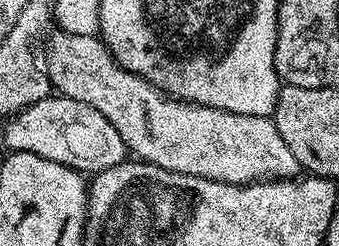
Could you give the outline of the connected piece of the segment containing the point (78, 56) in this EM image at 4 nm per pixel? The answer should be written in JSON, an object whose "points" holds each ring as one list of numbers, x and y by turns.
{"points":[[53,30,43,44,43,67,50,85,60,95,75,98,86,106,95,106,123,138,126,149,136,159,154,164,163,170,187,174,195,178,207,178,228,184,256,184,271,180,291,180,302,171,301,163,291,154,291,146,283,142,283,134,274,126,269,116,235,114,218,108,208,108,202,104,188,104,185,100,174,100,157,89,150,80,144,80,114,58,97,36,84,36]]}

